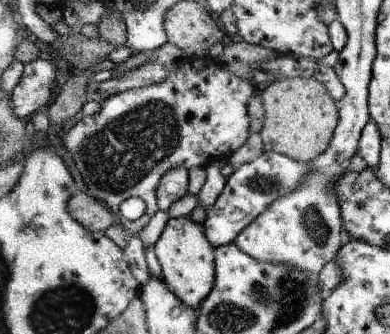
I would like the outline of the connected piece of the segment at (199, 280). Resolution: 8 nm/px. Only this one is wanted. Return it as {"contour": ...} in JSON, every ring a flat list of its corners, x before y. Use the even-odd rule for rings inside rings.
{"contour":[[190,217,169,218,160,239,154,245,154,253,160,262,162,279,169,287,169,291,173,292,187,307,198,311,214,288,214,251,212,251,212,245,208,243,203,225,194,223]]}

